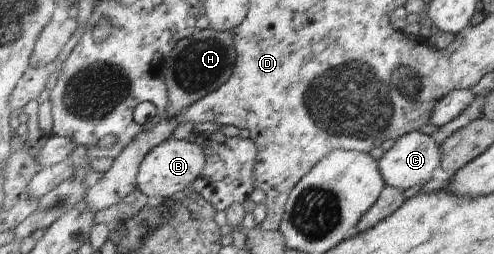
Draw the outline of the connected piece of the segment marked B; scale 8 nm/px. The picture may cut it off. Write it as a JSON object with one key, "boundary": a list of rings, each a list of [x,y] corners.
{"boundary":[[[170,138],[155,147],[142,161],[137,175],[137,187],[147,196],[170,200],[192,188],[193,183],[205,171],[207,160],[205,149],[200,143]]]}

